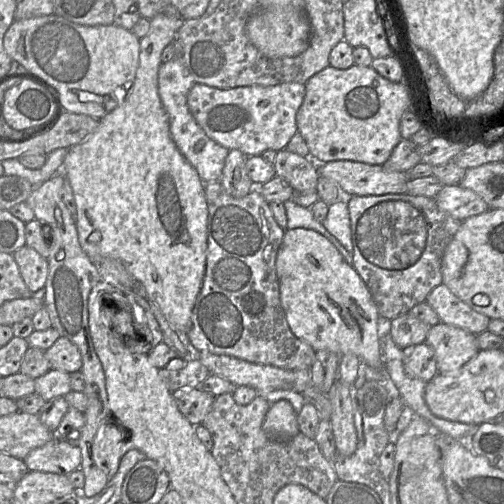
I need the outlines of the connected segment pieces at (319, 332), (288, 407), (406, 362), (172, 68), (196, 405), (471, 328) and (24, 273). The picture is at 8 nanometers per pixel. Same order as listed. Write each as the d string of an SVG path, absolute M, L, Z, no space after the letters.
M305 228L286 229L276 256L276 273L281 307L291 332L297 338L308 343L315 352L327 350L338 355L351 353L362 363L374 369L383 369L377 307L354 267L344 260L326 237Z
M286 400L270 404L262 429L273 440L289 440L296 436L300 430L292 405Z
M426 343L408 346L402 351L404 369L409 376L428 383L438 374L434 352Z
M183 48L183 59L177 59L174 58L173 60L170 60L168 62L162 63L159 71L158 71L158 92L159 92L159 96L162 102L162 105L168 115L169 118L169 126L170 126L170 133L172 136L172 139L175 143L175 145L177 146L178 150L180 151L180 153L184 156L184 158L194 167L194 169L197 171L200 179L205 183L210 183L210 182L215 182L215 181L219 181L222 175L222 170L224 167L224 163L225 163L225 159L229 153L230 150L228 150L227 148L221 146L220 144L216 143L215 141L211 140L206 133L204 132L204 130L197 124L197 122L195 121L194 117L192 116L189 108L188 108L188 104L187 104L187 95L190 91L190 89L192 88L192 86L195 84L193 77L191 76L190 72L188 71L188 69L186 68L185 64L184 64L184 48Z
M181 387L172 392L179 411L193 425L201 425L215 396L196 387Z
M444 284L432 289L425 302L437 313L440 323L464 329L474 335L488 330L490 318L473 310Z
M27 245L16 250L13 257L26 286L32 293L45 286L48 276L48 260L46 258Z

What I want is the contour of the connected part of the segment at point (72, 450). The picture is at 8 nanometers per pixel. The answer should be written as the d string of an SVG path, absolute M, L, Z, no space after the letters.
M56 435L24 459L30 471L68 475L81 466L81 449Z

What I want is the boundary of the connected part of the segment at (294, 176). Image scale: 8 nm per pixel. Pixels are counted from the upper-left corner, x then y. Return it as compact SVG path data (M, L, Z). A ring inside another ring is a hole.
M286 149L277 152L273 167L276 176L285 180L295 192L316 192L319 178L317 164L312 155L302 157Z

